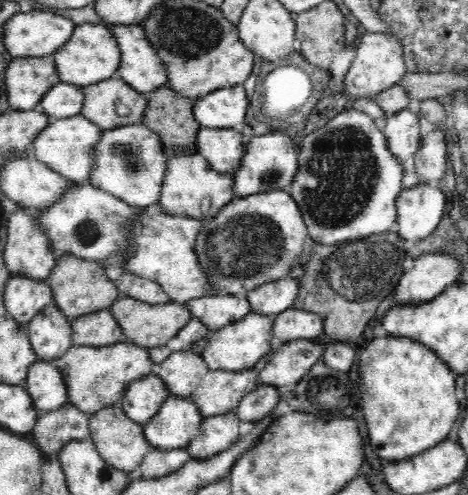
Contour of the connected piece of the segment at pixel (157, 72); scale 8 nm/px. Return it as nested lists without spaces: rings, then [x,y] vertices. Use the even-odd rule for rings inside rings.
[[[107,25],[120,47],[120,66],[114,76],[138,92],[152,92],[167,84],[167,70],[149,44],[143,28],[136,25]]]

